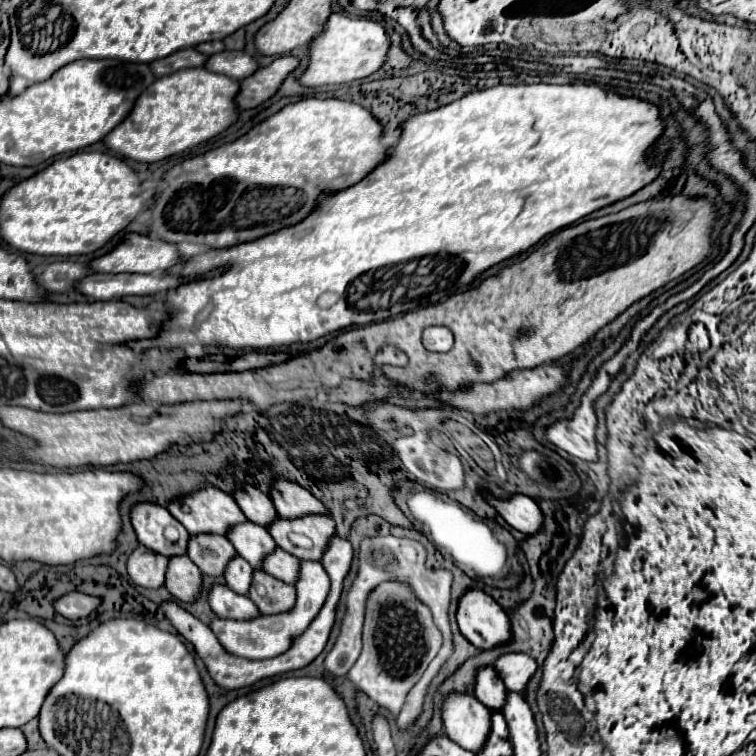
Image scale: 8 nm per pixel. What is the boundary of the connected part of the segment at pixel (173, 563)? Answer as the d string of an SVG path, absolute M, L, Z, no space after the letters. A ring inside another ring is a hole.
M187 555L169 559L165 587L179 603L195 603L201 593L201 585L201 571Z

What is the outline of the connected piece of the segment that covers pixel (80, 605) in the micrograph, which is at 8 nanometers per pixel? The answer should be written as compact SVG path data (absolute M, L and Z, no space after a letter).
M69 593L61 599L55 601L55 611L61 613L63 617L67 619L85 619L89 617L97 607L99 607L99 599L97 597L91 597L91 595L85 595L85 593Z

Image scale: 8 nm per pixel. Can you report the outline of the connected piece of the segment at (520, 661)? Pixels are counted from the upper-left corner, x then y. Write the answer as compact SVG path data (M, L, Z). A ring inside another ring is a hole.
M509 653L509 655L503 655L501 659L497 659L495 671L503 679L507 691L525 695L527 683L533 677L533 673L537 671L537 663L529 655Z

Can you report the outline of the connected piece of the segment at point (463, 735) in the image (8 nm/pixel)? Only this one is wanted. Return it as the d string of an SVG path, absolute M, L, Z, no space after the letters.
M453 693L443 705L443 725L451 741L475 753L491 731L491 713L473 695Z

